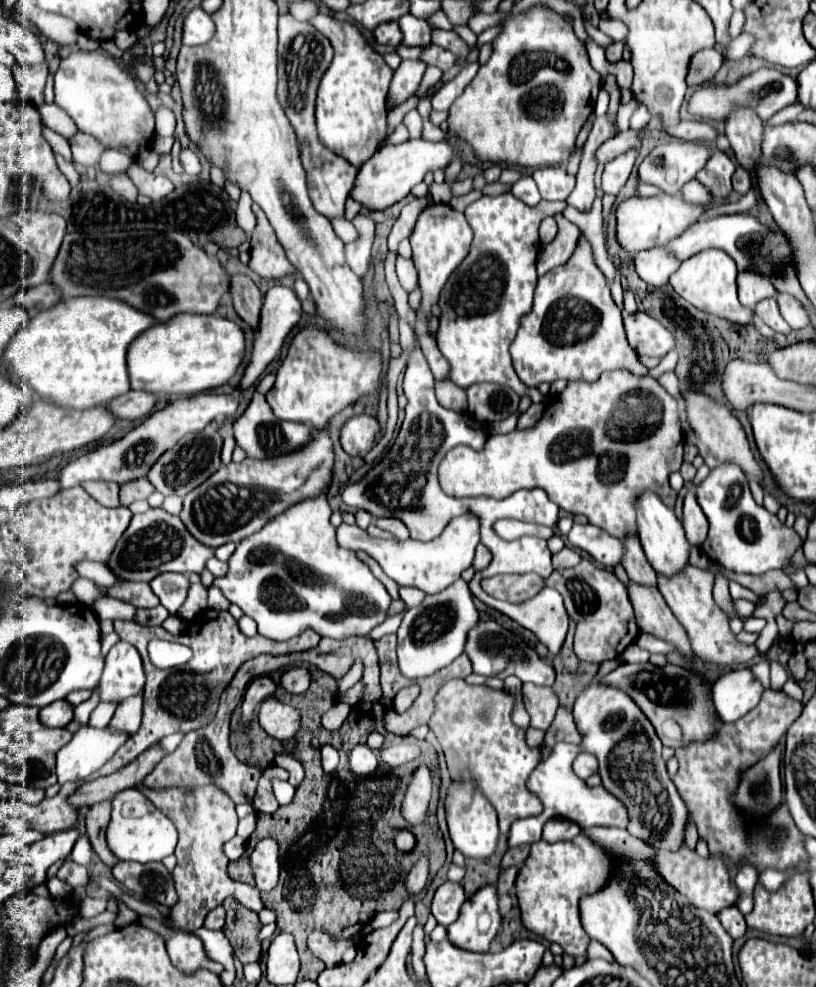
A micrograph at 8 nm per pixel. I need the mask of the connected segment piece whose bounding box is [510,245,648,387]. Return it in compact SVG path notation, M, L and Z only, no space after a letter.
M578 245L568 263L538 279L534 307L520 321L510 355L520 381L528 387L556 379L596 381L604 371L616 369L626 369L638 377L648 375L626 341L620 309L610 295L606 277L592 259L590 245Z

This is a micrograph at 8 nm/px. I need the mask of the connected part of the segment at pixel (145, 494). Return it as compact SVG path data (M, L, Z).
M146 477L136 479L136 481L132 481L132 483L124 483L124 485L120 487L120 503L128 507L130 503L134 503L134 501L138 501L138 499L148 499L154 491L156 491L156 489L152 487L152 483L150 483Z

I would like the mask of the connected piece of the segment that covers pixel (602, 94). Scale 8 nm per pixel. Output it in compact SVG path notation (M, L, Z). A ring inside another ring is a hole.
M601 88L594 106L594 113L596 115L603 115L607 112L609 106L610 96L608 92Z

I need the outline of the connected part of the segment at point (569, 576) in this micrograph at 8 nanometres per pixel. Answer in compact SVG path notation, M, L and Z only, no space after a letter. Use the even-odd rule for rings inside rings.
M582 559L576 567L552 571L552 575L546 579L546 585L556 589L564 597L564 605L572 621L576 621L574 651L580 659L596 663L616 659L628 645L638 639L640 629L636 625L626 585L612 571L596 567L588 559Z

